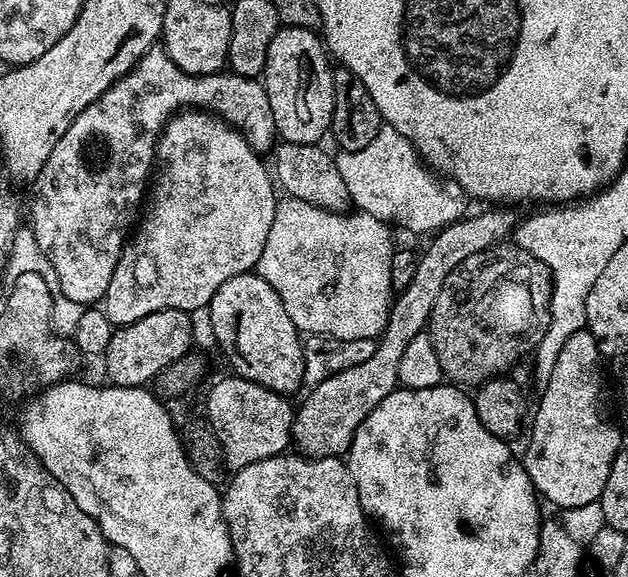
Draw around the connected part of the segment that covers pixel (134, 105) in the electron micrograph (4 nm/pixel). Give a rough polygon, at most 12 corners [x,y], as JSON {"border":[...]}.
{"border":[[163,48],[70,123],[30,226],[55,288],[103,302],[160,132],[213,113],[261,155],[257,78],[195,77]]}

